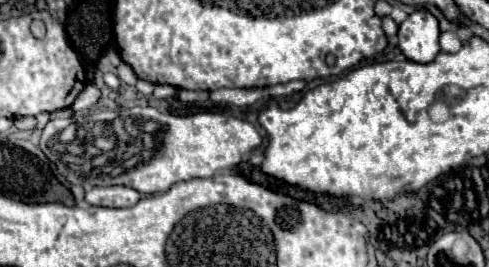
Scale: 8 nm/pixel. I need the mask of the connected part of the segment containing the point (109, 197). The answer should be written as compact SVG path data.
M107 186L107 188L93 188L85 194L85 200L93 206L107 206L107 208L129 208L141 200L141 194L127 186Z

